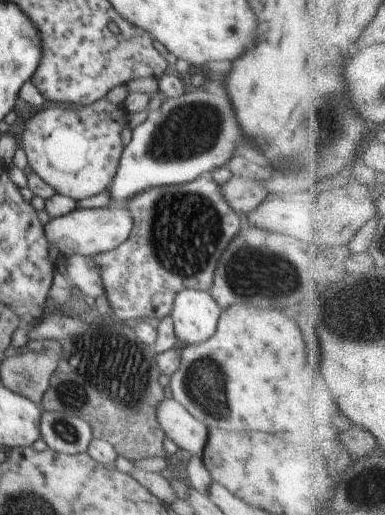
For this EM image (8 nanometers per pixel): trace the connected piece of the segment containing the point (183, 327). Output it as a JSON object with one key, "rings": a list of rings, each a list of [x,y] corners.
{"rings":[[[180,290],[172,306],[174,332],[182,344],[198,344],[216,332],[222,308],[208,292]]]}

